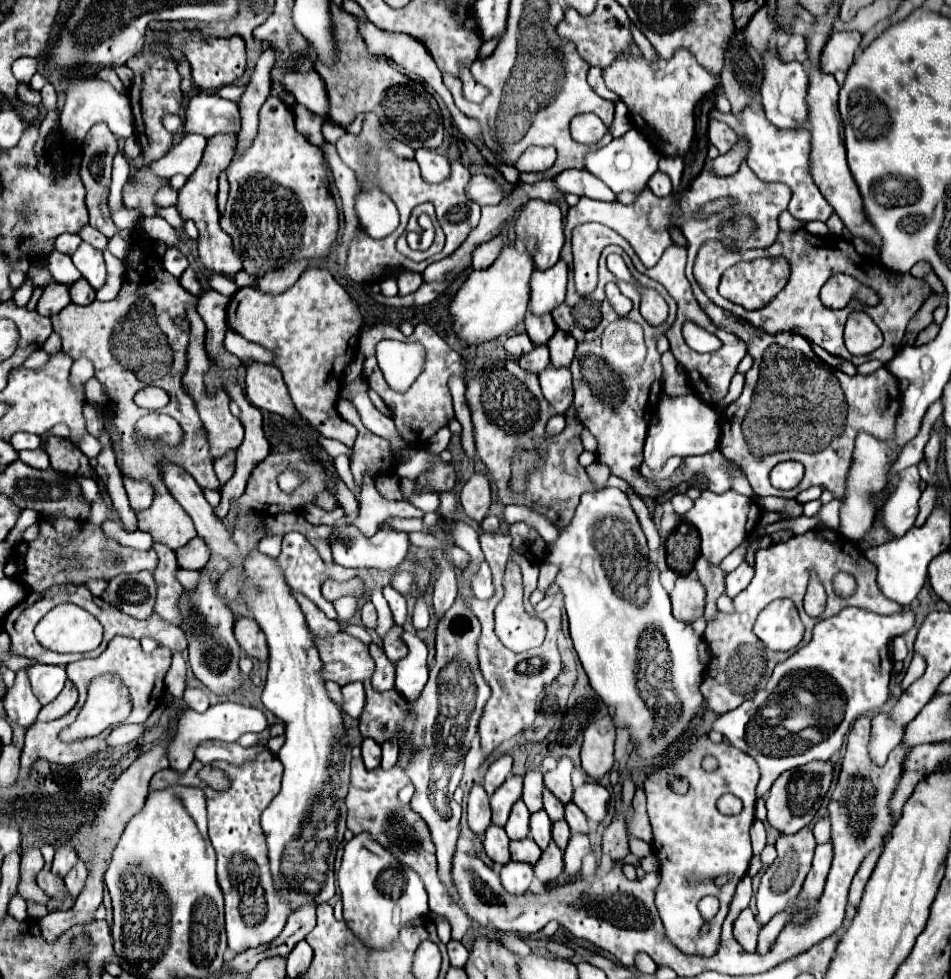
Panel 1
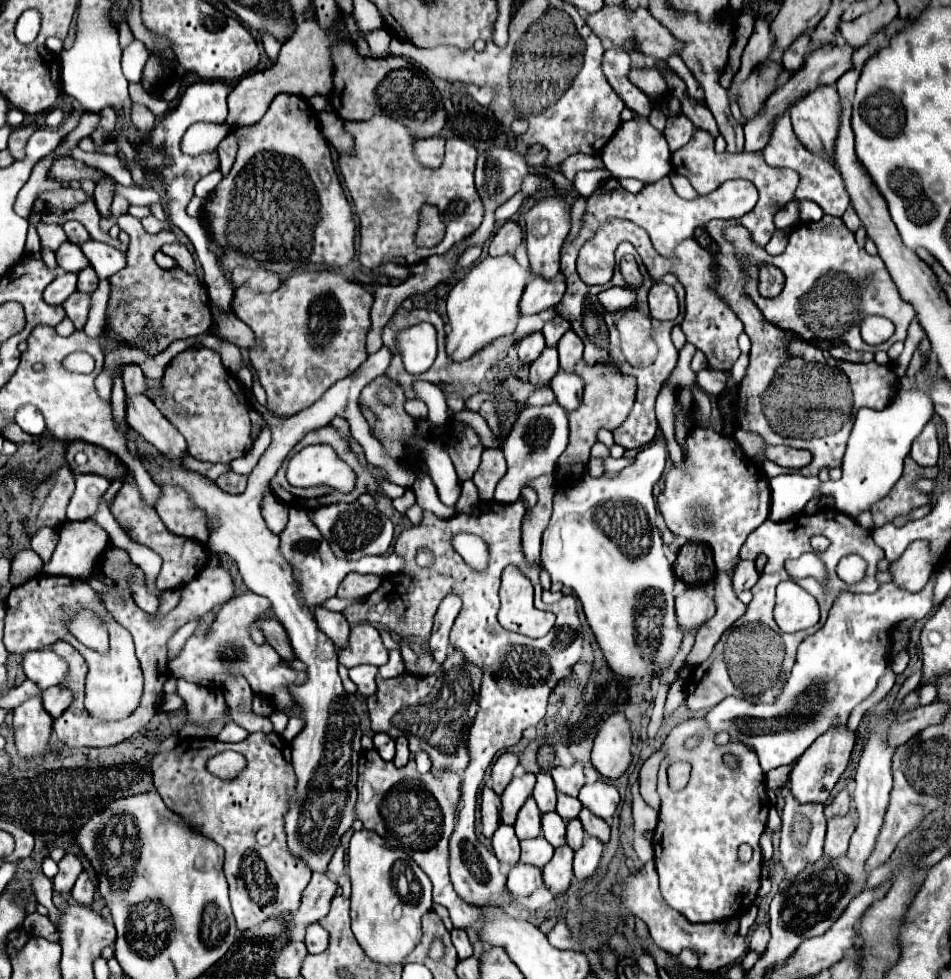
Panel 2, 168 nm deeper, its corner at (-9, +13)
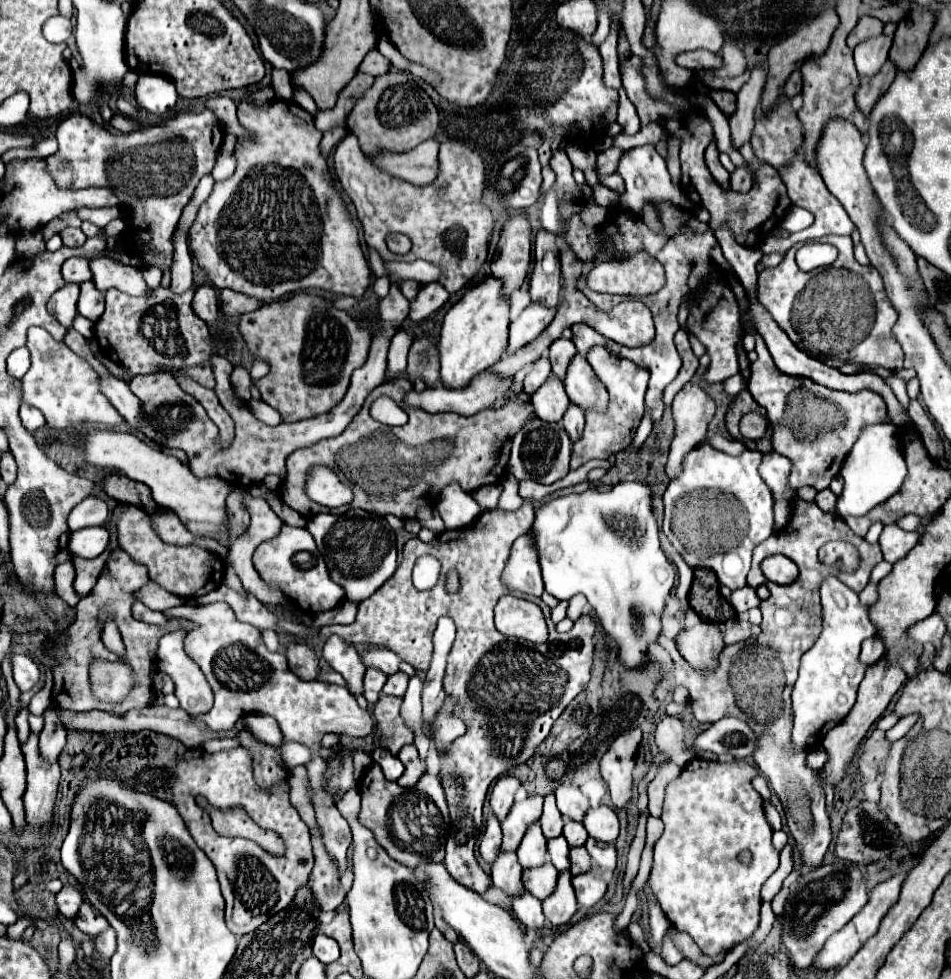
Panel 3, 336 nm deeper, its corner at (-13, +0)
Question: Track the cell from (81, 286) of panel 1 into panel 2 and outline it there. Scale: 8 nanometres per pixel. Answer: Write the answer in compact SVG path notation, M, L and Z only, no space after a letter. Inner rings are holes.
M86 267L78 273L78 291L82 293L94 293L98 287L98 277L92 267Z

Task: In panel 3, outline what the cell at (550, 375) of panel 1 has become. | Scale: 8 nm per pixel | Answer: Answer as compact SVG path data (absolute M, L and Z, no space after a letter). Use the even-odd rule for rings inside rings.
M570 404L564 418L562 418L562 424L564 424L568 436L572 438L572 442L578 440L582 430L584 430L584 410L580 406L576 406L576 404Z

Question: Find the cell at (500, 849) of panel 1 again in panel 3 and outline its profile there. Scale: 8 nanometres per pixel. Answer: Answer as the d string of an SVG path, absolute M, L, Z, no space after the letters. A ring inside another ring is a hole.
M500 852L492 864L492 884L502 888L508 896L524 892L522 884L522 866L516 852Z

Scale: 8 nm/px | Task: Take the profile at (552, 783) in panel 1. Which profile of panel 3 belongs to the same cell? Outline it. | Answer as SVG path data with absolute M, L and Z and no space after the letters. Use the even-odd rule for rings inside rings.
M560 784L556 788L556 800L558 800L558 810L566 816L566 818L572 818L572 820L582 820L586 810L590 808L588 804L588 798L580 792L580 788L572 786L572 784Z

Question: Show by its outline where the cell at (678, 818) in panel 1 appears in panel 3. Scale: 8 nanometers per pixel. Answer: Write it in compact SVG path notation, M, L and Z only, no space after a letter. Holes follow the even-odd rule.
M692 758L676 780L666 786L664 800L664 834L654 844L654 864L650 872L650 886L654 888L658 902L668 920L682 932L688 932L698 948L716 956L722 950L748 940L760 922L760 888L778 868L778 852L772 846L772 828L764 814L764 800L752 786L752 778L758 770L744 760L728 764ZM742 850L752 852L752 864L744 866L738 862Z

